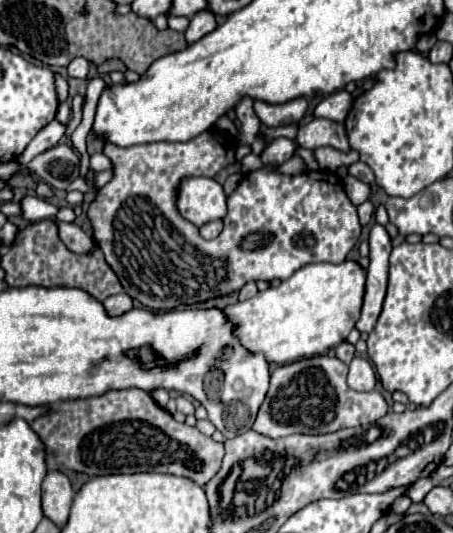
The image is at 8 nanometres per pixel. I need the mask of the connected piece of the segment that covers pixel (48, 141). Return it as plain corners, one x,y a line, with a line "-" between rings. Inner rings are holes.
60,121
48,123
44,129
40,129
40,133
34,137
34,141
24,149
24,153
18,157
18,161
22,165
30,163
36,155
40,155
40,153
44,153
44,151
58,145
58,141
62,139
64,133
66,133
66,127

